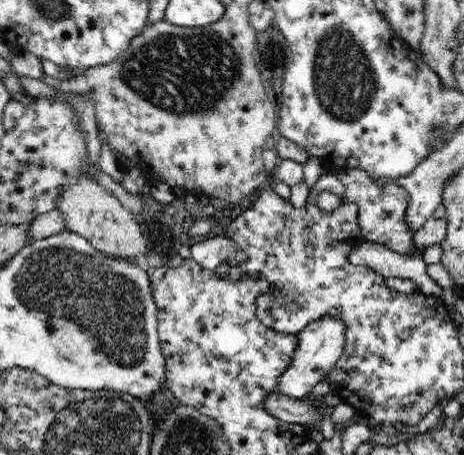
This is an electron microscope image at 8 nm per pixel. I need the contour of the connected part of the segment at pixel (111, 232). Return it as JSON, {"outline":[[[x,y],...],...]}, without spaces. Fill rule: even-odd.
{"outline":[[[92,172],[90,176],[91,178],[82,176],[82,178],[78,180],[80,186],[66,186],[59,196],[59,201],[55,209],[62,214],[66,230],[82,235],[90,242],[90,245],[94,246],[94,249],[101,251],[104,255],[114,256],[114,258],[120,259],[135,259],[137,256],[140,256],[140,254],[144,255],[147,248],[146,240],[136,216],[129,210],[126,210],[121,202],[118,201],[118,198],[112,196],[112,194],[108,194],[108,192],[102,188],[101,184],[96,180],[92,180],[94,176]]]}

